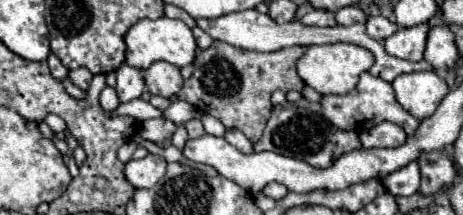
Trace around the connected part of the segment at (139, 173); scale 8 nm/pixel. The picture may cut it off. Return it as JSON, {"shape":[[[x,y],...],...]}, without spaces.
{"shape":[[[148,154],[142,160],[130,160],[126,164],[126,180],[134,188],[152,188],[166,172],[166,160],[156,154]]]}

